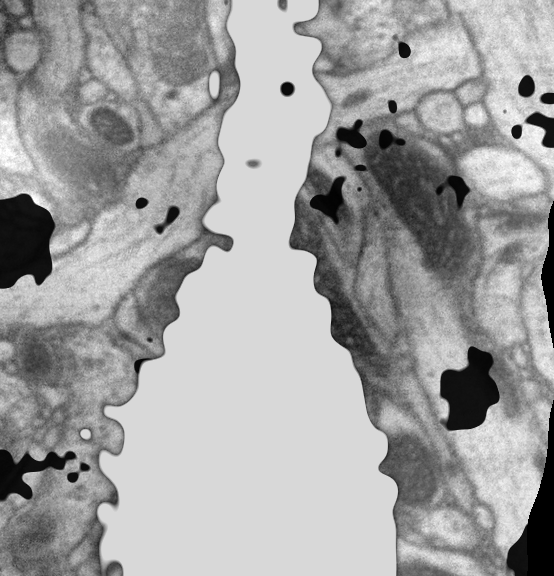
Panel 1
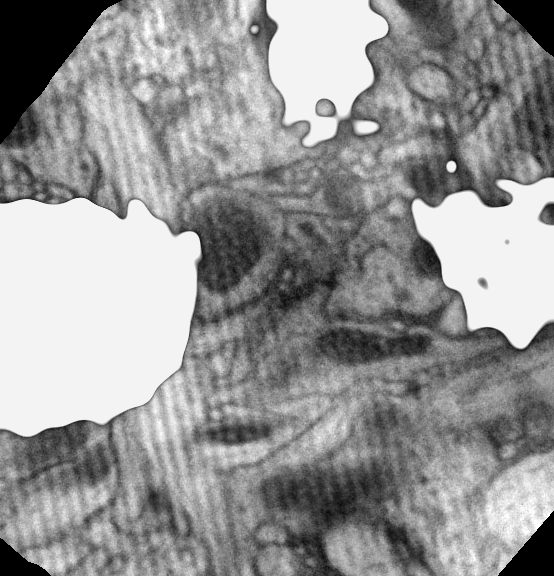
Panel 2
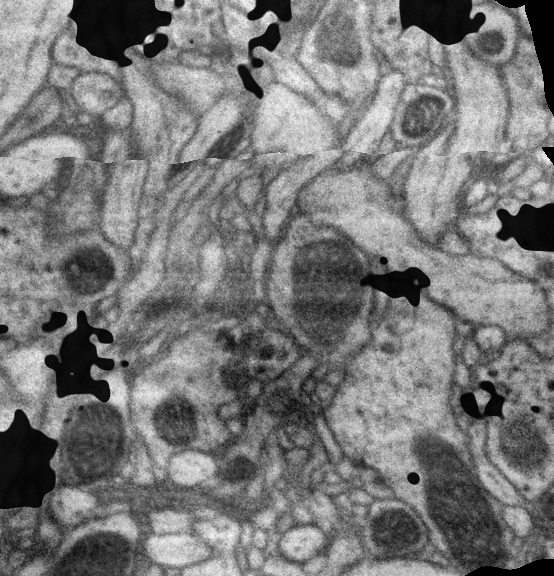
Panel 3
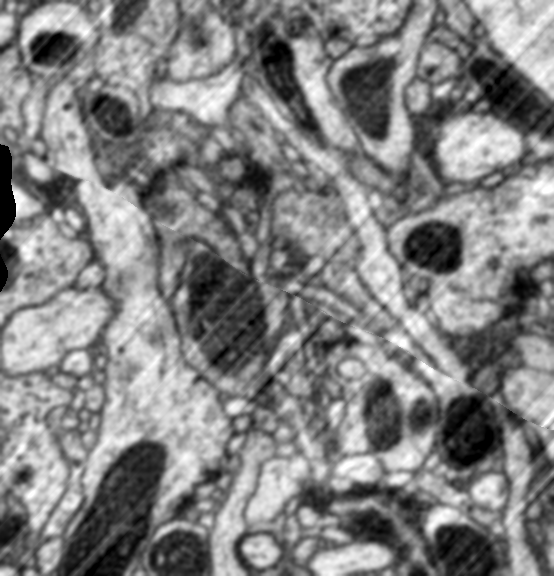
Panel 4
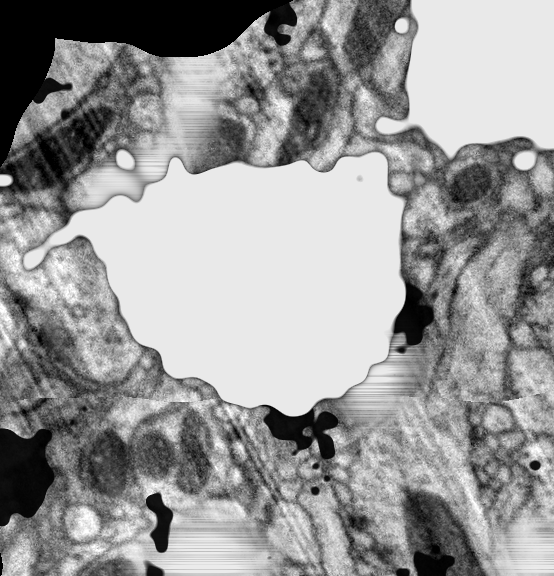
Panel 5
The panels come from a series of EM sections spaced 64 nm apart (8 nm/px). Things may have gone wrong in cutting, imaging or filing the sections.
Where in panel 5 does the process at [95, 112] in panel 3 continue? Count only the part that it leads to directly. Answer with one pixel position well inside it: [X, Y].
[145, 112]

